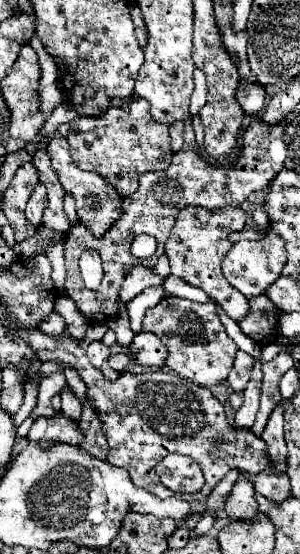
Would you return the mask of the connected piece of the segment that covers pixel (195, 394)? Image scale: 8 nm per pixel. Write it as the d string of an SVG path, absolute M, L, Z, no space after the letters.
M89 325L87 337L83 341L75 341L71 337L53 339L41 331L27 329L19 329L19 335L37 351L43 361L55 361L63 369L71 367L79 373L87 387L87 399L97 411L109 443L109 453L105 457L107 463L127 469L131 481L141 489L147 489L149 493L155 491L159 497L167 497L169 491L165 491L161 483L149 483L153 479L159 479L155 465L169 453L187 455L199 463L205 477L205 485L199 495L183 495L187 501L209 497L215 485L231 469L237 469L253 481L263 469L271 465L265 455L265 441L249 429L231 429L223 405L213 397L209 389L163 371L145 371L137 375L123 373L117 381L107 381L103 373L87 361L85 355L87 345L93 339L101 339L105 331L105 325Z

